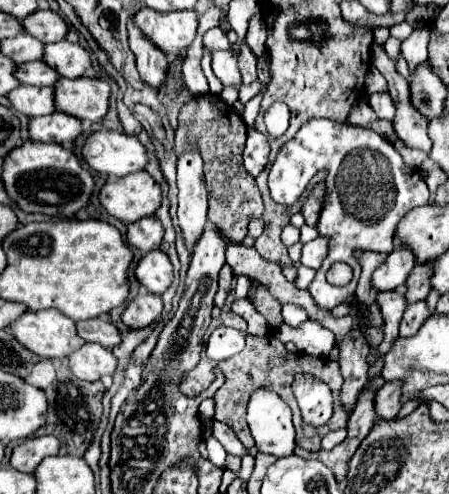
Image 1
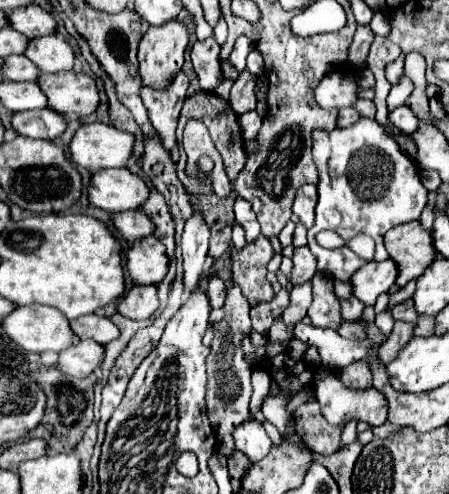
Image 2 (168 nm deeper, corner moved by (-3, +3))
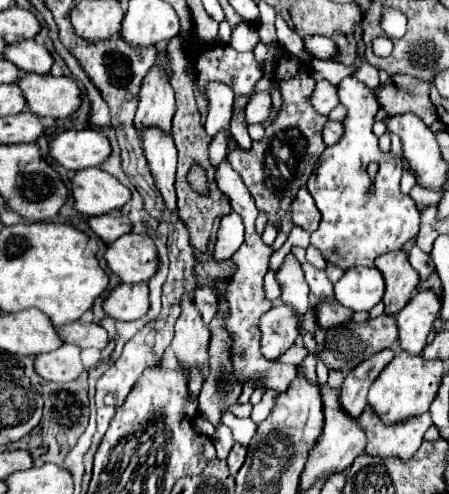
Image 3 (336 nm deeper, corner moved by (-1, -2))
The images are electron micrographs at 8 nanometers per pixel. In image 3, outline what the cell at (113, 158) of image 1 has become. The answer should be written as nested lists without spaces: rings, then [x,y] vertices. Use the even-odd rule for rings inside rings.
[[[70,129],[50,141],[48,155],[68,171],[100,167],[100,163],[110,155],[110,141],[104,133],[94,129]]]

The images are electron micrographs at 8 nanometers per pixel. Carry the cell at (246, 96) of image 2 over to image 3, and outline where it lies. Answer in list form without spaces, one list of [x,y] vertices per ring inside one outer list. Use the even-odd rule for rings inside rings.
[[[220,133],[220,137],[214,137],[208,147],[208,161],[216,167],[226,157],[226,135]]]

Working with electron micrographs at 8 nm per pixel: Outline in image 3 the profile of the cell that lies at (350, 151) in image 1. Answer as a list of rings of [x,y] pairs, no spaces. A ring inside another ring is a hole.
[[[346,77],[338,83],[340,103],[346,107],[346,117],[342,121],[344,135],[342,139],[328,147],[314,171],[314,183],[308,181],[306,187],[314,197],[316,207],[322,213],[322,221],[318,231],[312,233],[312,245],[320,249],[328,263],[338,265],[340,269],[350,269],[354,265],[374,267],[374,259],[402,249],[406,241],[410,241],[418,233],[420,213],[410,197],[400,193],[400,177],[402,177],[402,159],[392,157],[390,153],[382,153],[378,149],[378,137],[372,133],[374,115],[378,111],[378,103],[364,83],[356,77]],[[370,165],[374,165],[374,193],[370,193]],[[334,177],[334,189],[318,187],[330,185]]]

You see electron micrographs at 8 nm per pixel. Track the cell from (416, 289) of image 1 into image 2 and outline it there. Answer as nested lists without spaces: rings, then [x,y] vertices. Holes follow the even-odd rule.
[[[408,298],[408,300],[400,302],[400,304],[396,304],[396,306],[392,308],[392,314],[394,314],[394,318],[406,320],[406,322],[416,322],[416,320],[418,320],[416,306],[414,306],[414,300],[412,300],[412,298]]]

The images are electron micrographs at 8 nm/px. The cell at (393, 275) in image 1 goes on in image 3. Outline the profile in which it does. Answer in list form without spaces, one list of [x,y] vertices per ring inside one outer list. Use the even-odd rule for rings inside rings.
[[[350,267],[334,285],[334,297],[352,311],[370,311],[384,295],[384,279],[376,267]]]

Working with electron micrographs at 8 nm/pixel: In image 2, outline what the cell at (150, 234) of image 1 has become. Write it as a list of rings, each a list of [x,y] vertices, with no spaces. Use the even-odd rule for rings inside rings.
[[[132,210],[126,214],[114,214],[112,220],[114,220],[114,226],[118,228],[118,232],[122,234],[122,238],[128,242],[136,242],[140,238],[152,236],[156,230],[154,222],[148,220],[148,216],[142,210]]]

